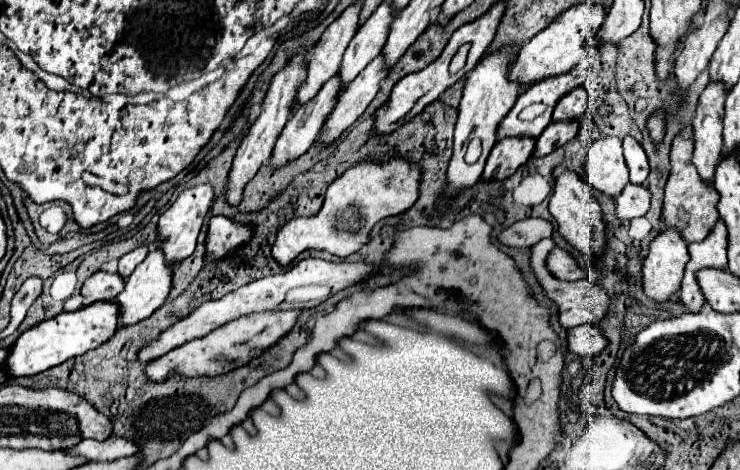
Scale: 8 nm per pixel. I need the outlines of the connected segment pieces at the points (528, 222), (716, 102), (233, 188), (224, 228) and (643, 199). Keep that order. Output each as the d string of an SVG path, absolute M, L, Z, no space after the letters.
M526 218L526 220L520 220L520 222L508 226L506 230L502 230L498 234L498 240L504 246L528 248L528 246L534 246L538 240L550 238L550 236L552 236L552 224L548 220Z
M708 84L700 96L694 128L694 166L704 182L714 180L716 164L722 152L722 114L724 114L724 88L720 84Z
M304 56L292 58L290 64L288 64L284 70L280 70L280 72L272 78L270 90L268 90L268 94L266 94L266 98L264 98L264 104L262 104L262 112L260 112L260 116L256 118L256 122L250 126L248 134L242 138L242 142L240 142L240 146L238 146L238 152L236 152L236 156L234 156L232 168L230 168L230 172L228 172L226 202L228 202L230 206L238 206L238 204L240 204L244 186L256 176L258 168L260 168L264 162L268 162L268 158L270 158L270 154L272 154L272 148L274 148L274 144L276 144L276 140L278 140L282 128L286 126L286 122L288 122L290 114L292 114L290 108L292 108L292 102L296 100L296 90L298 90L298 86L302 84L304 78L306 78Z
M212 216L206 238L206 262L220 260L236 248L244 246L252 236L250 226L236 224L226 216Z
M626 184L622 194L616 198L616 218L632 220L644 216L650 208L650 192L646 186Z

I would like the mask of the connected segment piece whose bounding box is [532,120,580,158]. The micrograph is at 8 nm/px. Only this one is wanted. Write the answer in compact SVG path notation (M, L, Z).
M572 120L572 122L552 122L548 124L548 128L536 138L534 144L534 158L538 156L546 156L550 152L554 152L556 148L564 146L568 140L572 140L576 136L580 128L580 120Z

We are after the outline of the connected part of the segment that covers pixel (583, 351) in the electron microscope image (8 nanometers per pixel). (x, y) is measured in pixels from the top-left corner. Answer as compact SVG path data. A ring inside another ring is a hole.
M590 324L568 330L568 350L578 356L598 356L606 348L602 332Z

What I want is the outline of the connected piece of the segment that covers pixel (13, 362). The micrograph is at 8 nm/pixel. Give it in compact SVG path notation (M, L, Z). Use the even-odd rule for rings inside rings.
M96 302L86 308L80 308L76 312L62 312L54 316L52 320L44 320L32 328L28 328L24 334L18 336L18 340L8 348L8 356L4 360L4 370L8 372L8 378L20 378L20 376L34 376L44 372L46 368L58 366L60 362L80 356L88 350L98 348L106 340L112 338L118 324L118 306L114 302Z

